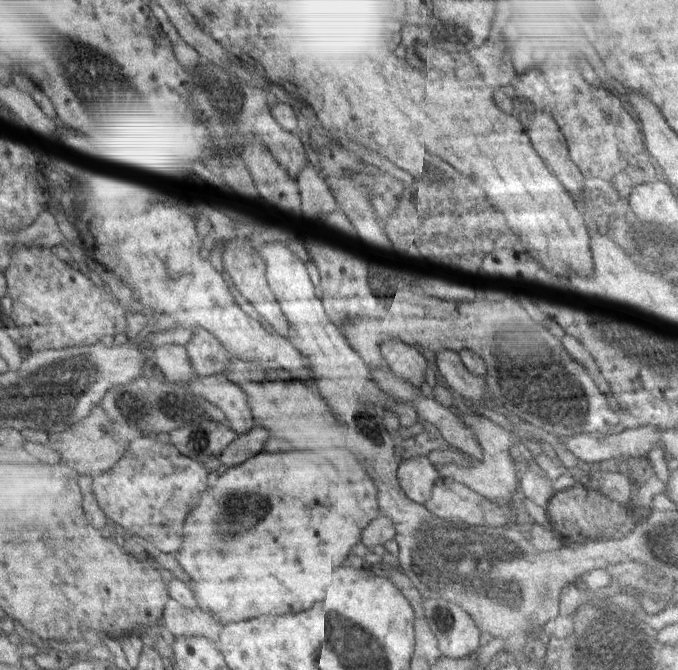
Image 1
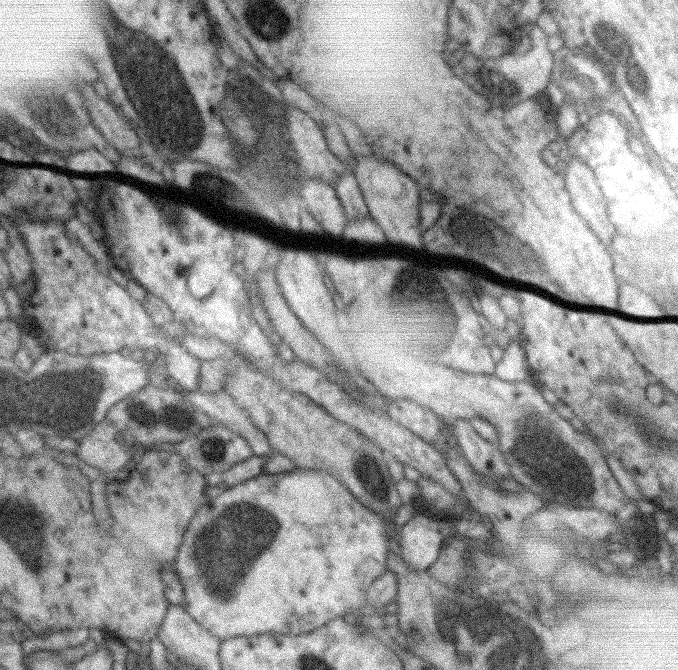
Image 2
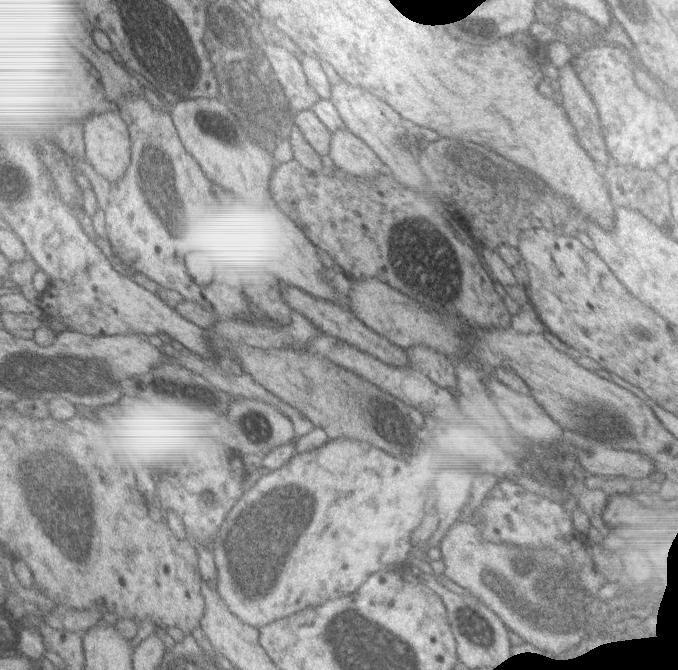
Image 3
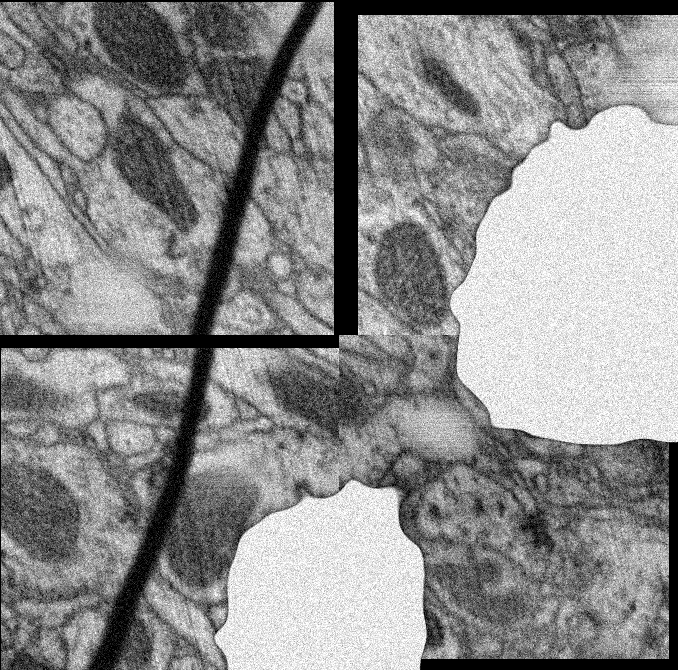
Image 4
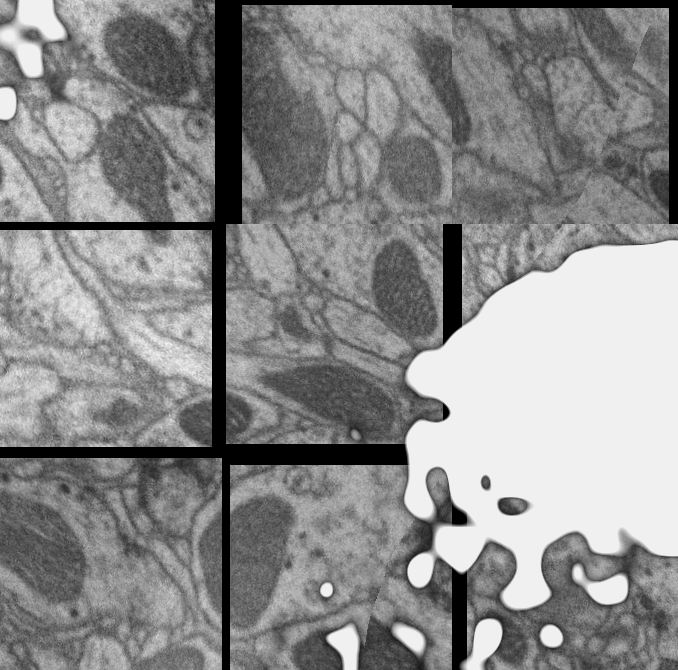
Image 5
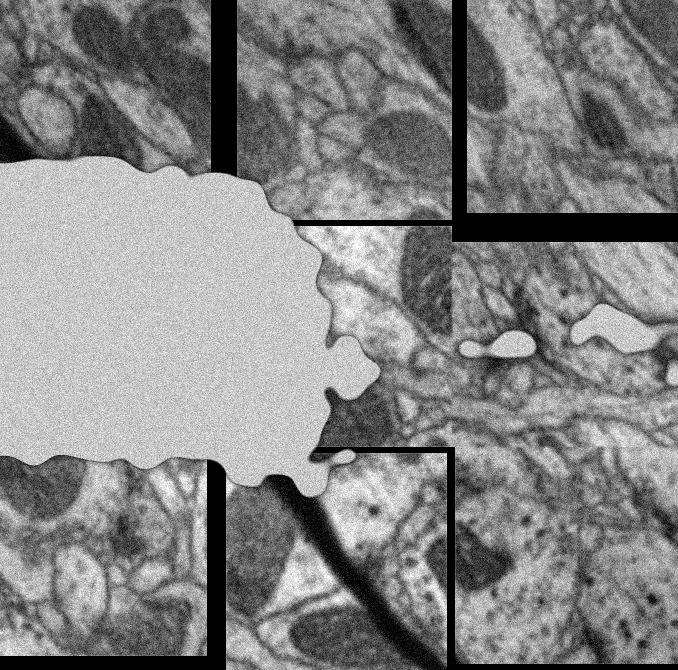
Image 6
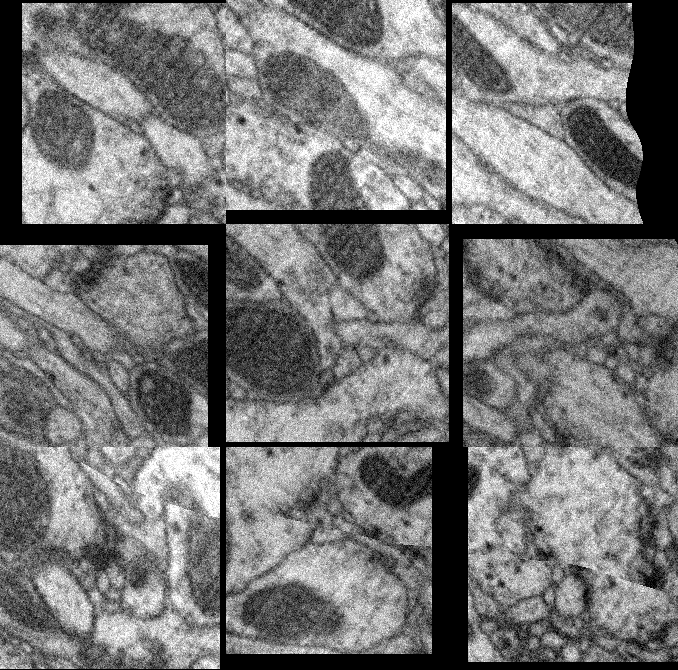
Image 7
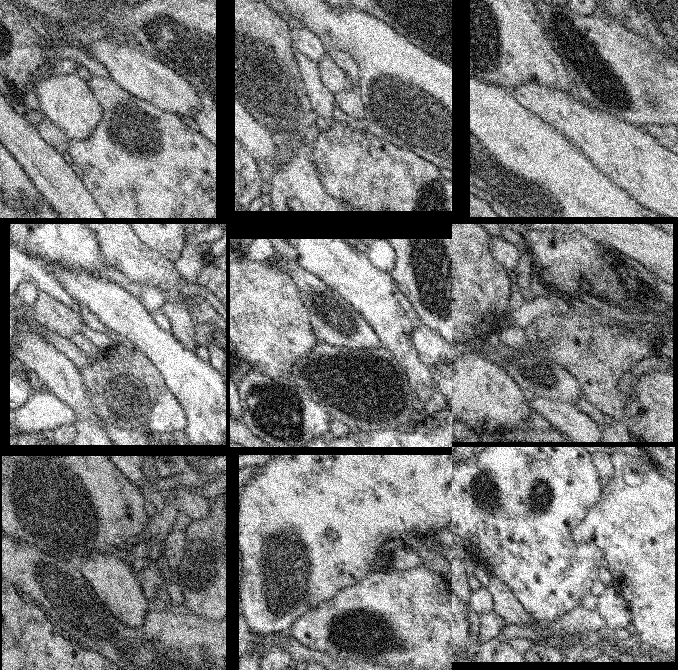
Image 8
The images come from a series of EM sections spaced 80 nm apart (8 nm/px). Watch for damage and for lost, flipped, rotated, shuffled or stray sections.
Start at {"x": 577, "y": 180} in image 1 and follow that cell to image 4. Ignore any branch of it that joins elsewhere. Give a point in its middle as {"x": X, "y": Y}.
{"x": 559, "y": 73}

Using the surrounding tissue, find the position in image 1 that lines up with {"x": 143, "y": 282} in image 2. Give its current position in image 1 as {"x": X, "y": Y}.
{"x": 114, "y": 273}

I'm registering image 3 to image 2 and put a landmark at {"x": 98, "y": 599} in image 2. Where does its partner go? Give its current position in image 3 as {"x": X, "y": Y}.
{"x": 145, "y": 593}

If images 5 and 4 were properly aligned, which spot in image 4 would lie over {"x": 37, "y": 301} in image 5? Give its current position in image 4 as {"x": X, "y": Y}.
{"x": 78, "y": 290}

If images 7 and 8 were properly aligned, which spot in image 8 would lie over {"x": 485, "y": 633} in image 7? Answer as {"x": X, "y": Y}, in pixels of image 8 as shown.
{"x": 525, "y": 650}

